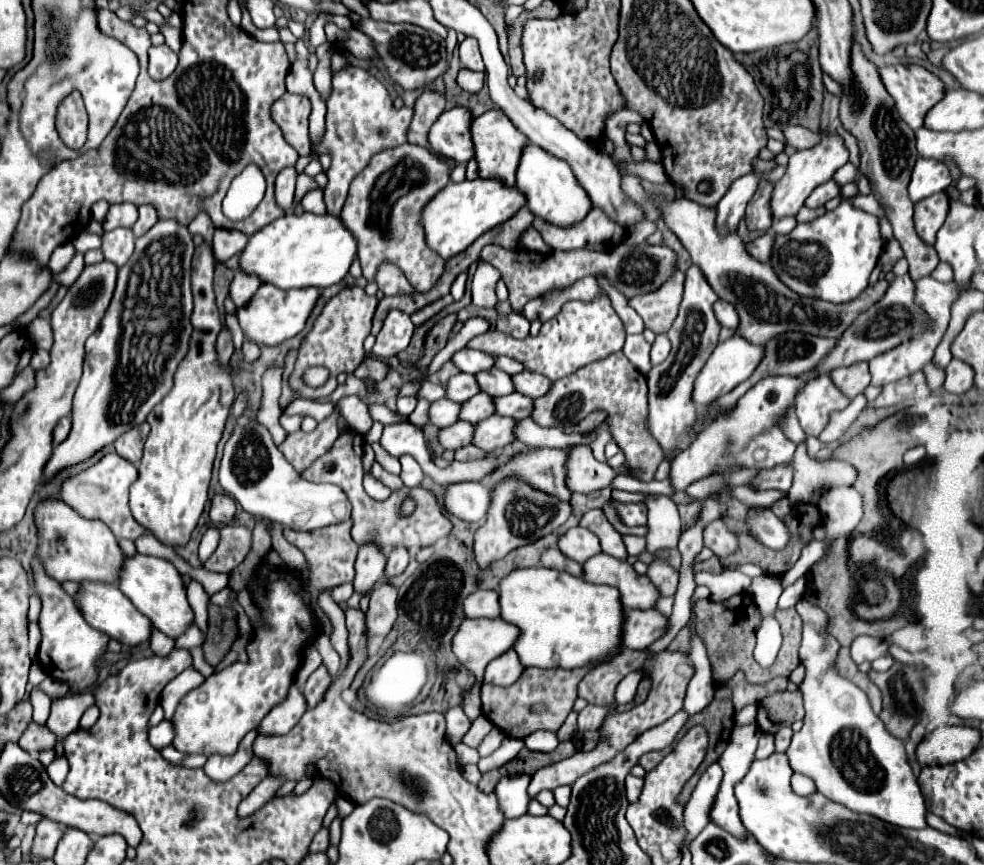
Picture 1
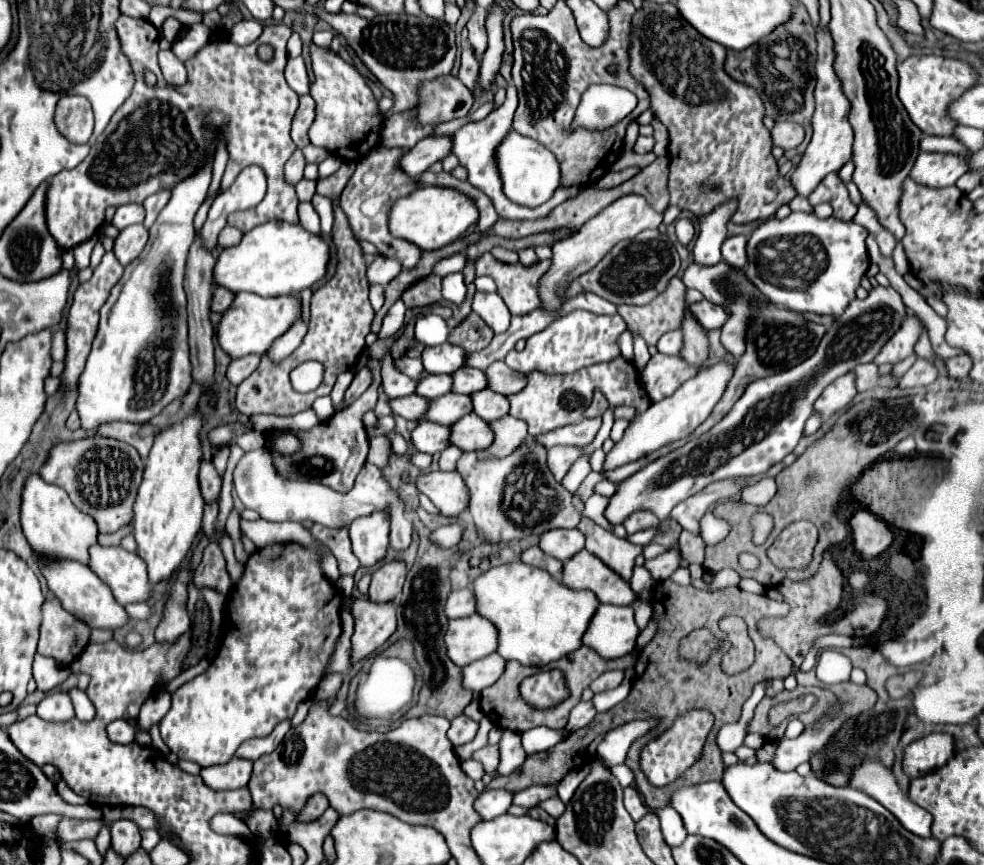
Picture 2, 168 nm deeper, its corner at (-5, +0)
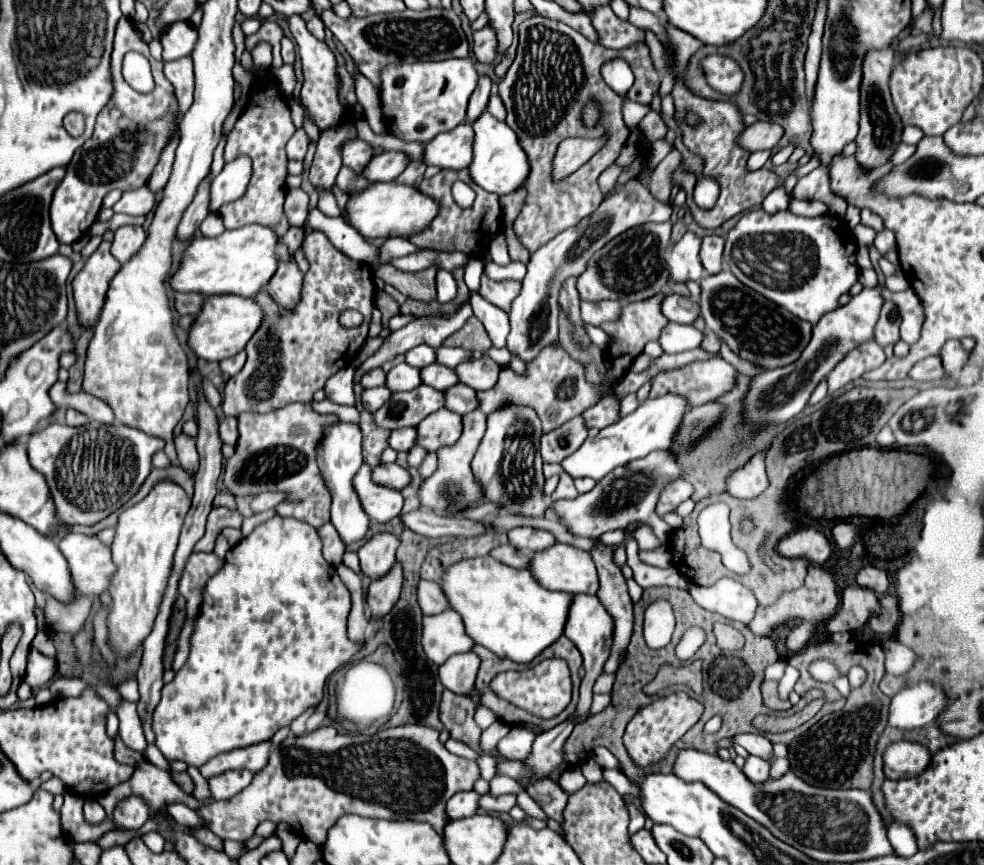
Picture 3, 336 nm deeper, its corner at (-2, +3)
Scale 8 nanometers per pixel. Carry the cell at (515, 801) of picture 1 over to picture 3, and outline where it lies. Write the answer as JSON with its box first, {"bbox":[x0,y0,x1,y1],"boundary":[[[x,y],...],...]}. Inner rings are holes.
{"bbox":[447,790,481,818],"boundary":[[[475,790],[469,792],[457,792],[449,804],[447,804],[447,812],[449,818],[467,818],[467,816],[475,816],[479,812],[479,798],[481,794],[477,794]]]}

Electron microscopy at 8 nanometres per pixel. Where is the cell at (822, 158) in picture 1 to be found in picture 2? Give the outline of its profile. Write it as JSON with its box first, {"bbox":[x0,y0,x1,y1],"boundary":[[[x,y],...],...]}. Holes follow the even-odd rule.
{"bbox":[792,19,854,197],"boundary":[[[816,19],[814,27],[816,27],[816,37],[818,37],[818,61],[816,61],[816,89],[814,89],[814,99],[816,99],[816,111],[812,117],[812,139],[806,147],[806,153],[800,161],[800,165],[796,167],[794,175],[792,175],[792,183],[798,191],[798,195],[808,197],[810,191],[832,171],[840,171],[840,167],[850,161],[852,157],[852,143],[854,143],[854,131],[852,125],[848,121],[848,99],[840,87],[840,77],[834,71],[834,59],[836,59],[836,51],[832,51],[832,35],[828,27],[820,27],[818,25],[820,19]]]}

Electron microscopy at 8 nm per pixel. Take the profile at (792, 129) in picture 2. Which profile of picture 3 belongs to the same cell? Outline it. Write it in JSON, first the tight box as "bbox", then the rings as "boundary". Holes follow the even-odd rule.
{"bbox":[739,122,785,152],"boundary":[[[755,122],[755,124],[745,128],[745,132],[741,134],[739,144],[743,148],[749,148],[751,152],[765,150],[765,148],[771,150],[771,148],[775,148],[779,144],[783,134],[785,134],[785,130],[779,124],[773,124],[773,122]]]}

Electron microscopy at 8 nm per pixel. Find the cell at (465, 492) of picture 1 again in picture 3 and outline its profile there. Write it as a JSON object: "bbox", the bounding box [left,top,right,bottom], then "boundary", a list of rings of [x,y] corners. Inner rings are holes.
{"bbox":[373,464,411,490],"boundary":[[[381,464],[373,470],[373,480],[377,480],[379,484],[385,484],[389,488],[403,490],[405,486],[411,484],[411,474],[407,468],[399,466],[399,464]]]}

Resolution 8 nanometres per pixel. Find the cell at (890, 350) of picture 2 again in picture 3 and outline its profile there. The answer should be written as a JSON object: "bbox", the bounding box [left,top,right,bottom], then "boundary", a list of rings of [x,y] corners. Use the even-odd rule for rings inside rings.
{"bbox":[875,302,901,348],"boundary":[[[885,302],[883,310],[881,310],[881,318],[875,328],[875,342],[881,348],[885,348],[889,344],[897,344],[901,340],[899,326],[901,326],[901,316],[897,312],[897,306],[893,302]]]}

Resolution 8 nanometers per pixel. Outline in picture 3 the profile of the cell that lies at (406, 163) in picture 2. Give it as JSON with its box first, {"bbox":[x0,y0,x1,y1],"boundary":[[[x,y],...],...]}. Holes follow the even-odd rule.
{"bbox":[363,152,409,182],"boundary":[[[381,152],[367,164],[363,176],[369,182],[391,182],[407,168],[407,164],[409,156],[403,152]]]}

